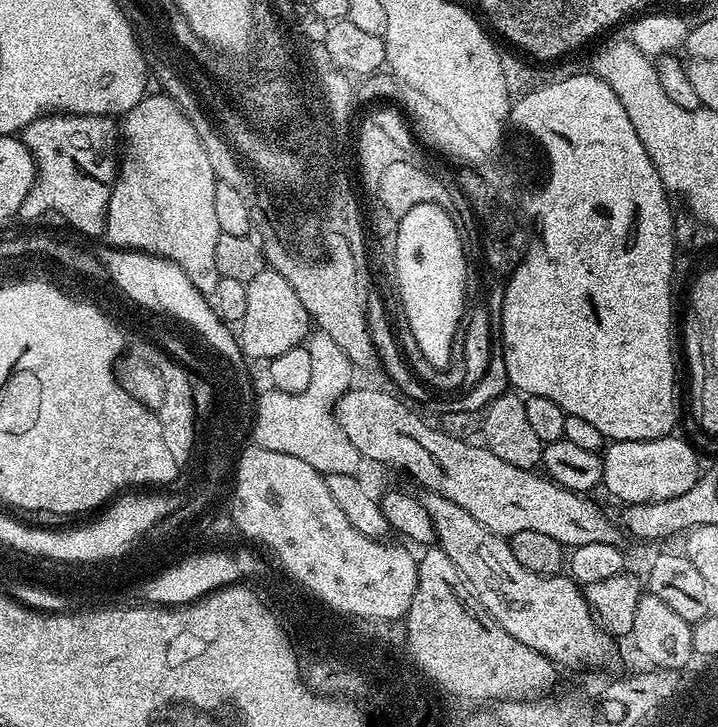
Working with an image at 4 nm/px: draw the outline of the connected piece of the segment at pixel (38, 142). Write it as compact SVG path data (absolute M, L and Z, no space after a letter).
M56 112L39 116L22 129L22 139L36 163L36 181L22 202L19 219L36 220L53 208L68 224L88 236L104 236L108 203L118 171L118 124L111 116L79 116L73 112Z

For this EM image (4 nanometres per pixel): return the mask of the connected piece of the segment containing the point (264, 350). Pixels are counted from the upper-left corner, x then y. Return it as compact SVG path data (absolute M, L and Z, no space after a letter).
M268 266L247 285L246 318L238 325L238 339L244 356L252 362L267 362L278 354L286 354L286 350L301 347L310 332L310 319L290 282Z

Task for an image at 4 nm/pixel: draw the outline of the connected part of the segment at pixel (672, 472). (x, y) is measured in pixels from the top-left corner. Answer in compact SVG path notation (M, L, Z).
M676 434L657 440L613 440L603 449L603 491L626 504L653 504L670 498L678 498L694 486L702 471L702 463L696 452Z

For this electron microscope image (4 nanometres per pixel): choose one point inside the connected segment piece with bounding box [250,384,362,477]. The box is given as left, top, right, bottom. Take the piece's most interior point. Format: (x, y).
(290, 425)

